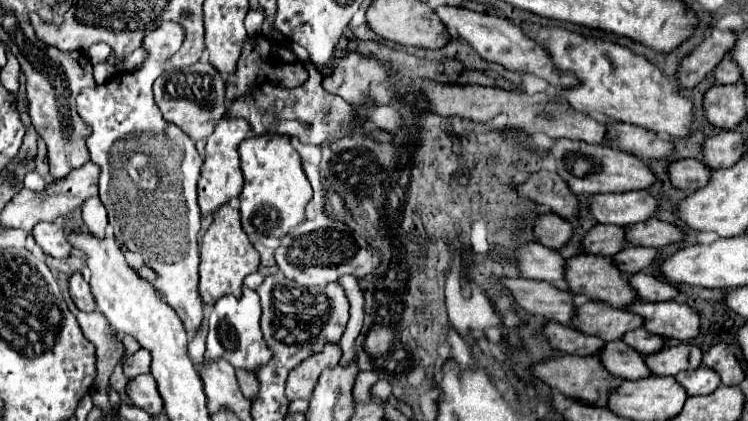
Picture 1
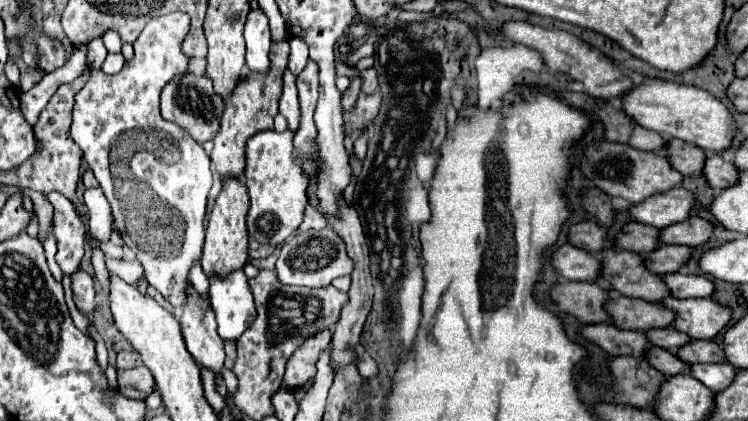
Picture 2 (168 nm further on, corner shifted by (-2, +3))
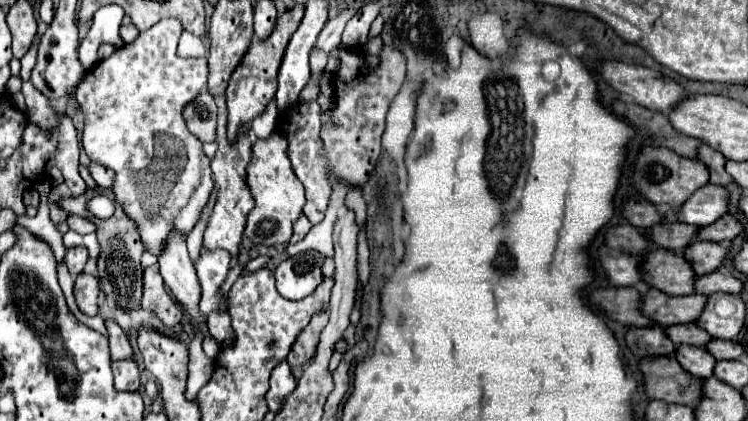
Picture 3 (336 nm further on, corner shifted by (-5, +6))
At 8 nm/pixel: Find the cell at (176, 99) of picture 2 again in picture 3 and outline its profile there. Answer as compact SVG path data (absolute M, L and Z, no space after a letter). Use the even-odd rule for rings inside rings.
M209 91L199 93L191 103L185 105L183 117L187 123L187 129L203 143L215 141L217 133L217 105Z

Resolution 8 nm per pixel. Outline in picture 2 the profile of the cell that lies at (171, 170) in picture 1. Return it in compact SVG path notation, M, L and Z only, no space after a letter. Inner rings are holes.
M182 12L154 18L146 24L138 40L134 42L134 58L128 60L122 72L108 76L100 70L90 70L86 86L74 96L74 122L72 140L82 148L84 160L94 172L100 188L104 190L114 224L124 244L136 252L136 258L146 270L146 280L154 286L174 308L186 302L184 288L190 284L188 272L204 246L204 214L206 198L212 188L210 158L204 148L178 124L168 122L160 114L160 92L164 86L188 74L188 56L182 52L182 40L190 28L190 18Z

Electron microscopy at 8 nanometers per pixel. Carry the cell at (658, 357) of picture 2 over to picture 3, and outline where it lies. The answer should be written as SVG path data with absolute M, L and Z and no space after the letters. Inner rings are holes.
M677 345L675 349L675 359L679 365L691 373L693 377L705 379L713 375L713 365L715 359L711 353L705 351L705 347L691 347L691 345Z

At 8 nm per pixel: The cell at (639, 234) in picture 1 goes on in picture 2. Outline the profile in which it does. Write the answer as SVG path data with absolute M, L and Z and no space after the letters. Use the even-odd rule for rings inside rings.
M690 218L680 224L672 224L662 230L662 244L685 245L691 248L701 247L710 240L714 226L704 218Z

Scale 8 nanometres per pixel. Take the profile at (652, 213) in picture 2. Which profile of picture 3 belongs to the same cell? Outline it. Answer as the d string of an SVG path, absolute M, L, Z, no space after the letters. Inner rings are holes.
M703 185L689 197L677 211L677 217L681 223L691 225L711 225L717 221L717 217L727 213L727 189L719 185Z

